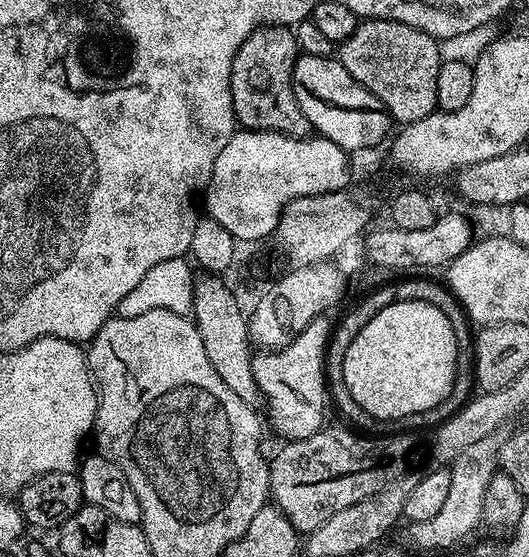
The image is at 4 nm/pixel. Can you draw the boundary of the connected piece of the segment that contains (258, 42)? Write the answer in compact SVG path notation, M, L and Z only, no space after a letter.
M266 24L255 30L242 42L232 63L232 101L237 125L244 130L267 130L287 136L307 137L308 119L302 114L292 89L292 71L296 65L298 49L296 33L291 27Z

